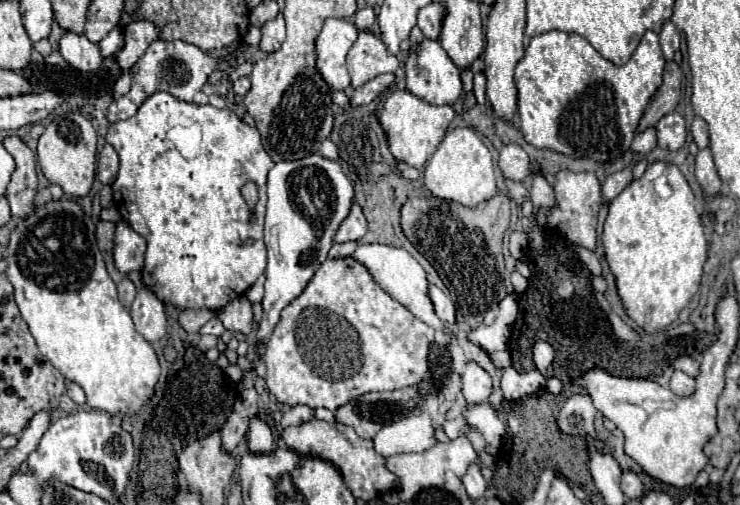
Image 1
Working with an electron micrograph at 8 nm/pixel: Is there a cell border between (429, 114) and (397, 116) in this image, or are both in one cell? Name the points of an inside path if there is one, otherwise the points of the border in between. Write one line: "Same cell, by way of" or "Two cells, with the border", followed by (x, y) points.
Same cell, by way of (413, 108)

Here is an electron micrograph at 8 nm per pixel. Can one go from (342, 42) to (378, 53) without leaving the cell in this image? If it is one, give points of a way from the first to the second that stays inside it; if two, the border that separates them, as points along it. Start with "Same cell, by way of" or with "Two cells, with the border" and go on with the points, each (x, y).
Two cells, with the border (350, 89), (351, 78), (346, 66), (346, 58), (351, 47), (353, 47), (358, 39), (358, 32)

